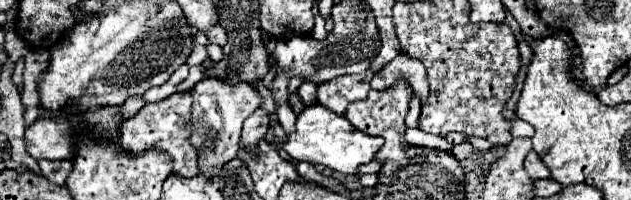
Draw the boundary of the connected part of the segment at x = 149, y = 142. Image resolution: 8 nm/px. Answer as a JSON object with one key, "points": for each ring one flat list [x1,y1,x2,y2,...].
{"points":[[176,92,160,102,146,102,140,112,128,120,120,122,120,144,124,150,142,152,144,148,158,146,166,150,174,160,174,172,182,174,186,178,196,176,198,170,198,150,190,144,190,132,192,130,192,94]]}

